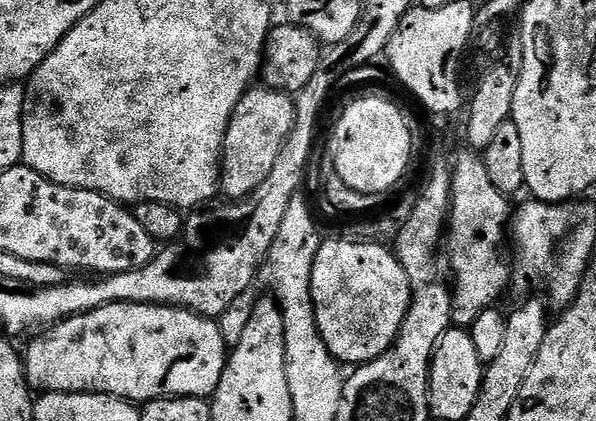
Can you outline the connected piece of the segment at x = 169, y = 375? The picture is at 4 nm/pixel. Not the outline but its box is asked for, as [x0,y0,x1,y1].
[23,303,229,403]

